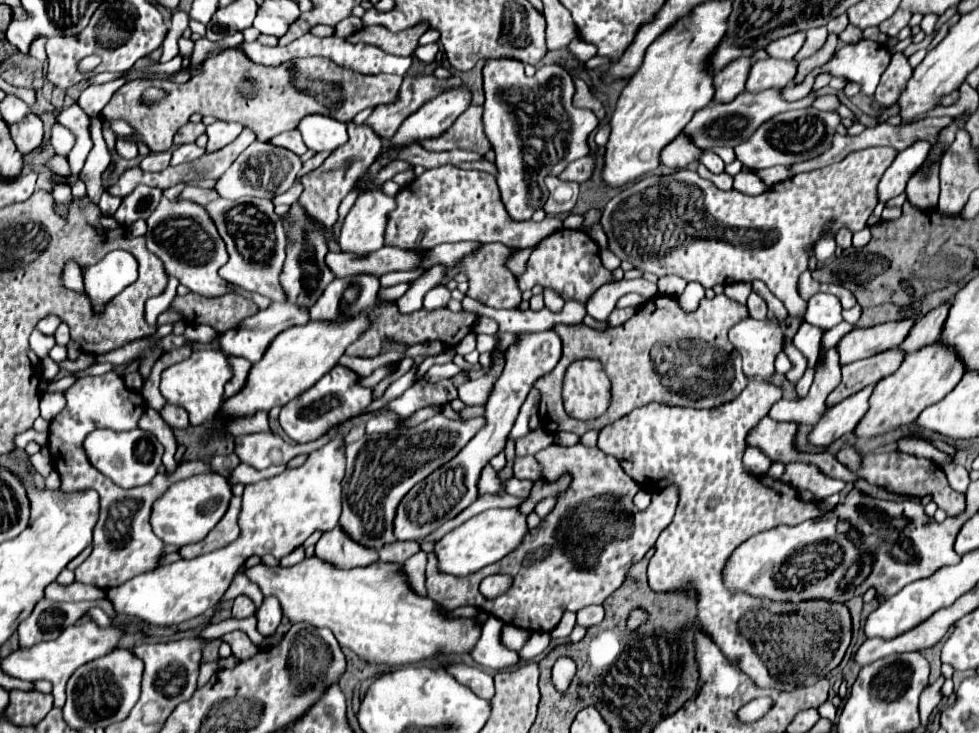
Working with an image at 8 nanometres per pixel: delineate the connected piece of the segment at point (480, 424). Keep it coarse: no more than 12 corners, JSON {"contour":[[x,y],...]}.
{"contour":[[438,414],[346,446],[340,526],[394,542],[402,496],[486,426]]}

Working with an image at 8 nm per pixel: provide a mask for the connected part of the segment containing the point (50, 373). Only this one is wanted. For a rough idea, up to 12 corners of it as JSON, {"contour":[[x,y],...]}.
{"contour":[[50,357],[41,361],[42,377],[52,381],[60,370]]}

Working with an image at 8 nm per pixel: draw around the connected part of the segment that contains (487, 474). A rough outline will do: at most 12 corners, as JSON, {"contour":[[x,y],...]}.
{"contour":[[486,464],[480,472],[480,494],[496,494],[496,470]]}

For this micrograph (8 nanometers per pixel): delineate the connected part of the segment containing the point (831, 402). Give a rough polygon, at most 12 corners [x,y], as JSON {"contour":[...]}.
{"contour":[[888,350],[842,366],[842,382],[826,406],[894,374],[902,350]]}

